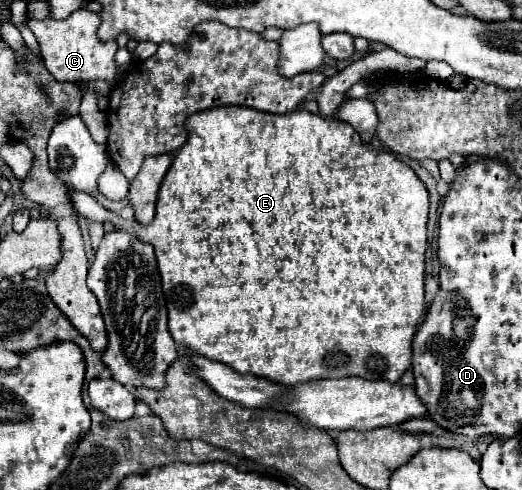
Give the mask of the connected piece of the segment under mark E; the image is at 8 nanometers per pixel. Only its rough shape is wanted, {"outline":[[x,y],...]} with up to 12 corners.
{"outline":[[185,120],[138,230],[169,332],[397,382],[429,194],[347,122]]}

